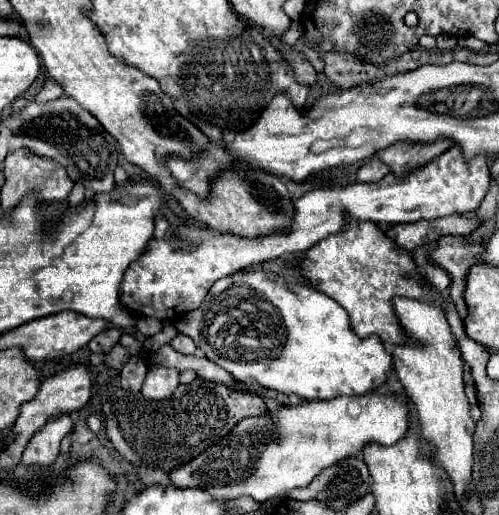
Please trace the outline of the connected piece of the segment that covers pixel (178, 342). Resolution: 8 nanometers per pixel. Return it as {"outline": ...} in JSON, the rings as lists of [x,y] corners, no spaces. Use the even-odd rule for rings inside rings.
{"outline":[[[177,334],[173,340],[171,340],[171,346],[177,350],[177,352],[181,352],[181,354],[195,354],[195,344],[193,344],[193,340],[191,338],[187,338],[185,334]]]}

